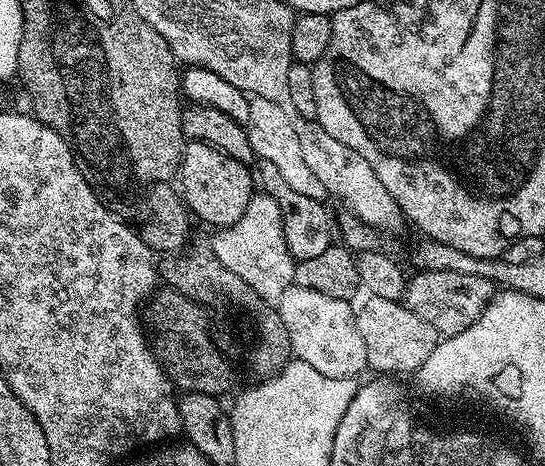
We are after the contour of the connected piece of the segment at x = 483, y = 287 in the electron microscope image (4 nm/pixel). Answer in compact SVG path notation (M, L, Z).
M418 270L414 277L411 275L407 279L400 300L408 310L412 310L412 314L429 322L439 337L445 338L460 334L460 330L468 330L468 326L480 318L495 291L496 285L491 280L476 274L456 274L452 270Z

